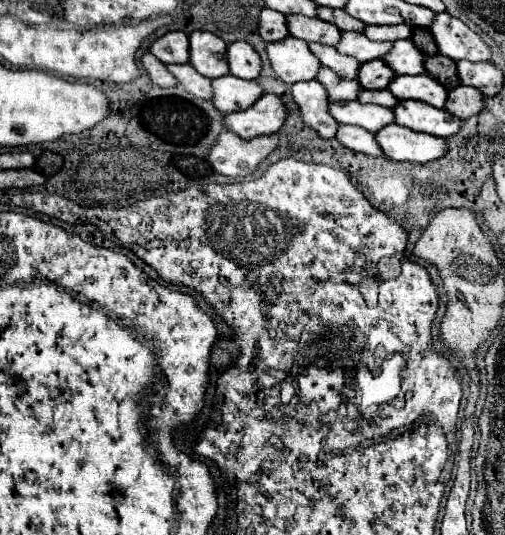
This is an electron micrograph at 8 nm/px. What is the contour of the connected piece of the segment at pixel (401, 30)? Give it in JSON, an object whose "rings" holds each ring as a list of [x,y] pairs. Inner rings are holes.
{"rings":[[[397,24],[397,26],[365,26],[363,34],[369,40],[389,40],[389,42],[395,42],[395,40],[401,40],[401,38],[409,38],[411,26],[405,26],[405,24]]]}

